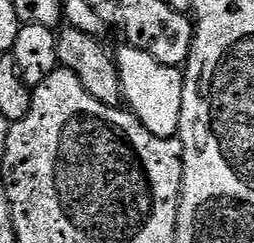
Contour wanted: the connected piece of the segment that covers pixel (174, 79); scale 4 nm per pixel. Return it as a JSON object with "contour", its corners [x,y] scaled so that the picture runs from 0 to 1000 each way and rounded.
{"contour":[[[500,181],[476,189],[457,222],[457,280],[516,465],[587,527],[705,527],[709,461],[740,379],[724,288],[638,267],[606,226],[551,198]]]}

